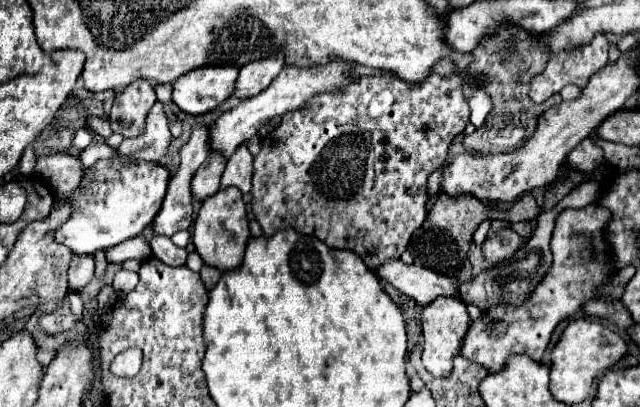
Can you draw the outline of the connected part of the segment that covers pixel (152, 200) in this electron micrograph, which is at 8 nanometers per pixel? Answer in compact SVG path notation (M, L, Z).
M98 161L90 169L84 169L84 179L76 191L66 199L58 199L72 201L74 213L56 229L56 241L74 251L74 255L94 255L100 249L114 247L140 235L160 213L168 181L170 171L160 163Z

